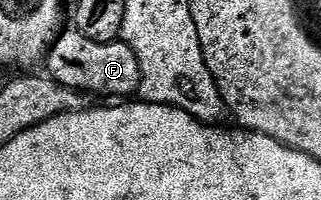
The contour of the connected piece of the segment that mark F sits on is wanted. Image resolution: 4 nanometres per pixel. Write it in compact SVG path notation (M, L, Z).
M75 29L68 30L60 34L56 39L56 44L48 50L46 68L48 67L47 74L51 79L58 81L64 87L69 87L75 91L83 91L92 97L95 97L95 95L132 97L139 92L140 66L138 65L138 57L134 57L134 53L123 41L99 43L98 41L90 41L90 37L86 37L80 31Z

